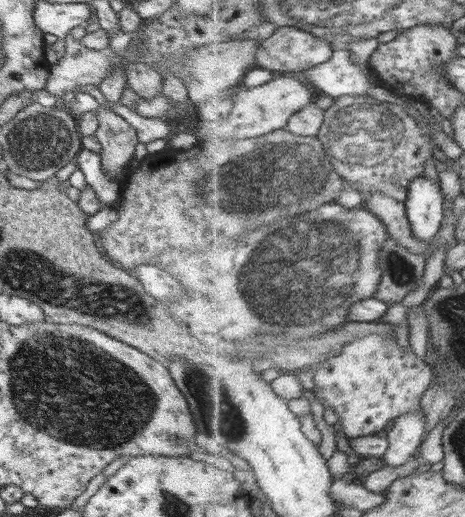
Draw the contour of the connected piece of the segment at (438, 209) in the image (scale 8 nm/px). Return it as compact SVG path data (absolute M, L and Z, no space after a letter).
M418 176L413 179L407 199L408 218L415 234L425 242L431 241L444 223L444 193L434 179Z

